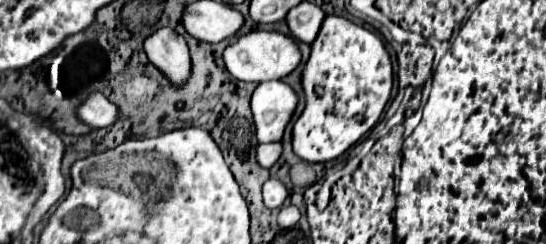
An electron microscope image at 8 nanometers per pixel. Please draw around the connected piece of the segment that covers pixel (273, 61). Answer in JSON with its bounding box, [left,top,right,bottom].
[222,31,300,83]

